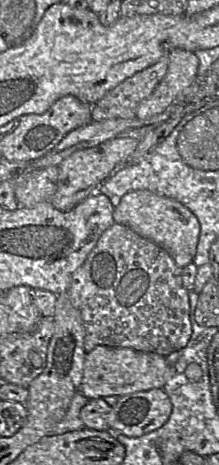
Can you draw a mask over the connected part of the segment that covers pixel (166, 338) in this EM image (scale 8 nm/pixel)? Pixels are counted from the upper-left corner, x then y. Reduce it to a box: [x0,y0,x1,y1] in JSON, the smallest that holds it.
[66,223,193,356]

